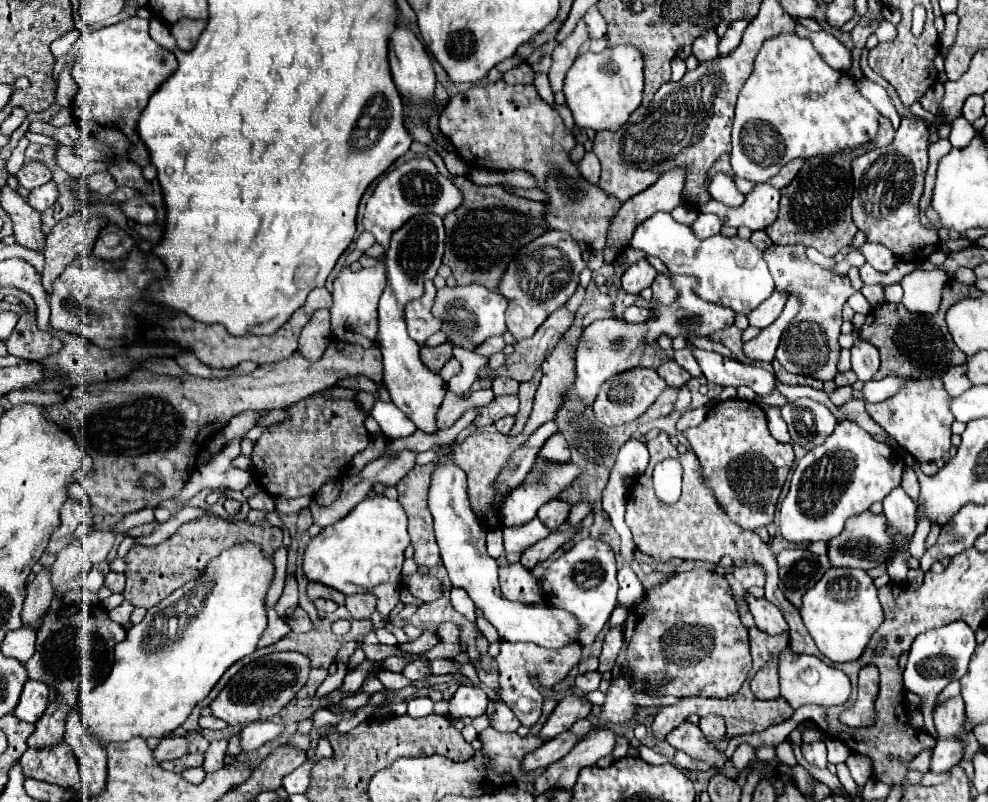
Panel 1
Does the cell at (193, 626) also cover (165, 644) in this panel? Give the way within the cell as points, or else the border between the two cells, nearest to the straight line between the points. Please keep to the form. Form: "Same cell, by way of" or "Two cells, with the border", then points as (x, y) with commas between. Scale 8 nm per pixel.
Same cell, by way of (184, 645)

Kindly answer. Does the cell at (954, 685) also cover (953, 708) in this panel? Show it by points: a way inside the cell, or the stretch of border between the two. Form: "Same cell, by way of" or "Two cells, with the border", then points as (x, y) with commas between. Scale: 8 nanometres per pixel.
Two cells, with the border (938, 703), (945, 702), (945, 700), (949, 700), (949, 698), (955, 698), (955, 696), (961, 695)

